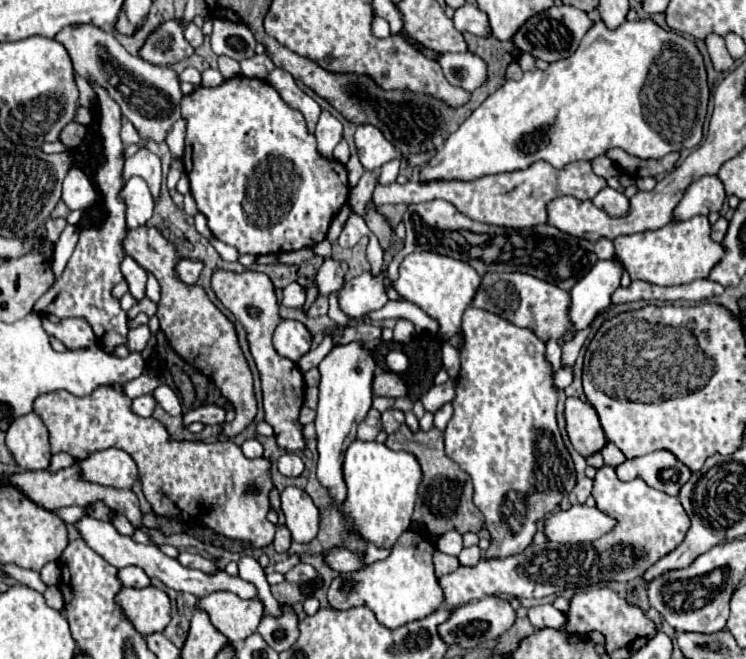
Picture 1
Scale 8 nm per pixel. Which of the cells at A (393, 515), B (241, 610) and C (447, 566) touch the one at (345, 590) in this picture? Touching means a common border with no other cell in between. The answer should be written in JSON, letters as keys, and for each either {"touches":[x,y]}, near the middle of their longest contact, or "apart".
{"A":{"touches":[398,537]},"B":"apart","C":{"touches":[432,555]}}

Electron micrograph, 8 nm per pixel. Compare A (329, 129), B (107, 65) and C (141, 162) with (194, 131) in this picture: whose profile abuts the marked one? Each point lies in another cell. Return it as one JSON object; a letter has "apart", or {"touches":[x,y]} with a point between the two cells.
{"A":{"touches":[318,151]},"B":{"touches":[180,107]},"C":"apart"}

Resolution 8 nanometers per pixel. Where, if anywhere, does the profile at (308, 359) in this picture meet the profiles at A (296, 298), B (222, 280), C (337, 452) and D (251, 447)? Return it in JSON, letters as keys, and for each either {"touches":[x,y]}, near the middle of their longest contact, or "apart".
{"A":"apart","B":{"touches":[299,369]},"C":{"touches":[326,355]},"D":"apart"}

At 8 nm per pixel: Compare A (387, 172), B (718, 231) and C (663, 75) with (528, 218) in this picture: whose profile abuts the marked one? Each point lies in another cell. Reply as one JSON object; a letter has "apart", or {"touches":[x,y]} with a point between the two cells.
{"A":{"touches":[387,184]},"B":"apart","C":{"touches":[506,172]}}

